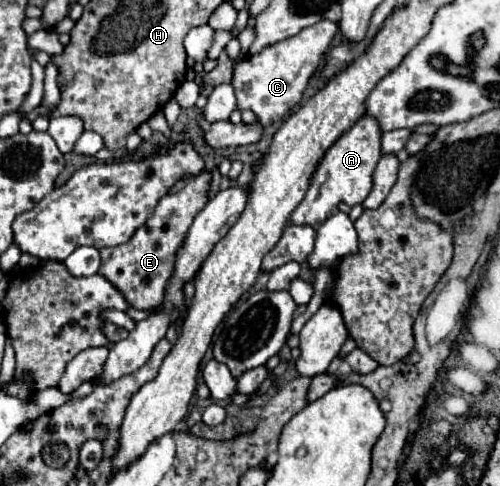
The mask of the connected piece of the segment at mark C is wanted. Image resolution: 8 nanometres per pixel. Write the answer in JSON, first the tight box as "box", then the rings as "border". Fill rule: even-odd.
{"box":[232,21,338,127],"border":[[[318,21],[312,27],[302,29],[298,35],[284,39],[276,45],[266,47],[258,55],[250,55],[234,65],[232,85],[238,99],[238,111],[250,109],[262,127],[280,121],[294,105],[300,103],[302,93],[310,77],[318,71],[324,53],[330,49],[332,37],[338,31],[338,25],[332,21]]]}

